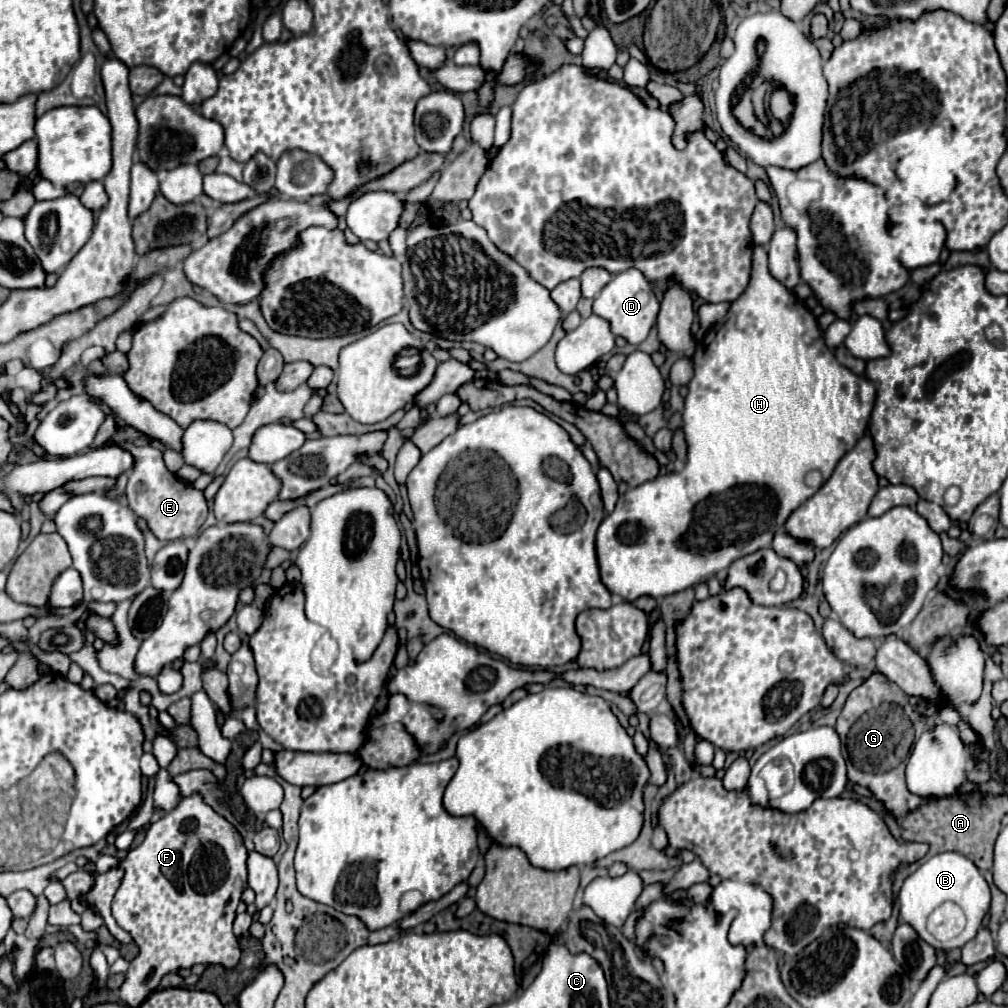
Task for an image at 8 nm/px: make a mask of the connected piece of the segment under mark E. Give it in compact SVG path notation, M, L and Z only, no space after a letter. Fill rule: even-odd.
M125 443L125 447L135 455L135 467L127 483L129 507L137 513L137 517L147 521L147 527L161 541L183 541L195 537L209 513L203 491L195 489L189 483L183 483L175 473L167 471L163 463L163 453L159 449L149 445L139 447L133 443Z

